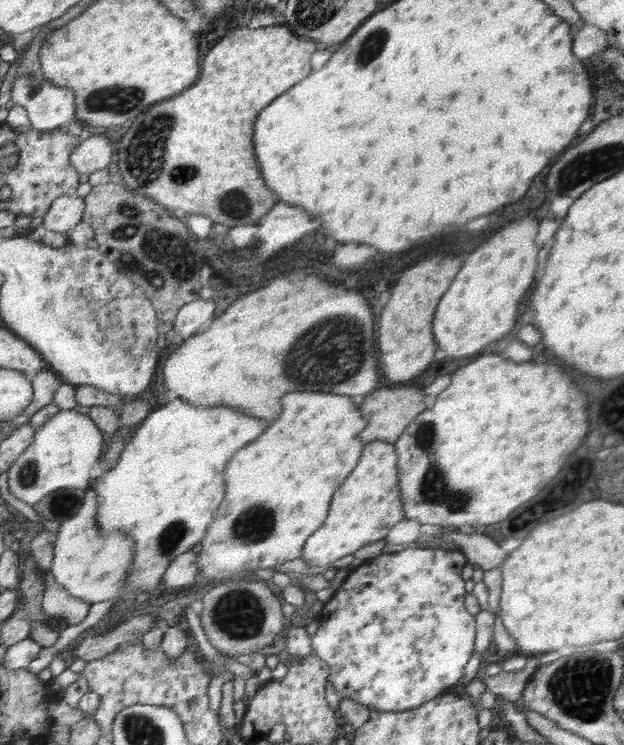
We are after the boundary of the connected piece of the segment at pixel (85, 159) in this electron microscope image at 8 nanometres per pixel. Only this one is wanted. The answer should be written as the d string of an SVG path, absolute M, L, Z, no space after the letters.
M91 136L75 150L71 161L81 173L91 175L108 168L112 164L112 156L114 156L114 148L110 138Z

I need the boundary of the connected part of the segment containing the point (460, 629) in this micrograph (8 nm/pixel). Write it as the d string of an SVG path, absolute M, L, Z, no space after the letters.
M433 537L431 542L420 542L426 546L410 546L406 550L394 552L394 554L381 554L367 562L356 563L349 569L349 575L344 579L342 585L335 590L331 599L325 602L324 607L315 618L319 622L319 627L311 638L312 653L318 658L324 659L331 666L330 682L334 686L340 697L352 699L367 706L369 710L379 710L384 712L405 711L422 706L430 700L442 695L442 692L450 686L454 686L464 675L464 666L472 656L474 650L474 616L464 608L464 580L460 578L462 568L466 566L466 558L462 550L454 547L452 542L445 544Z

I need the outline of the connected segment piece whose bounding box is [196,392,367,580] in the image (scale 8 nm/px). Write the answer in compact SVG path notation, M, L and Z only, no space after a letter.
M322 392L288 394L288 398L284 398L284 414L280 414L280 418L268 428L268 434L240 450L240 454L228 462L228 494L224 496L224 506L220 506L212 530L207 530L208 538L203 538L204 542L200 542L196 549L200 579L216 578L222 570L246 568L253 572L256 568L274 569L299 558L306 538L324 524L334 492L358 464L365 448L358 435L366 428L367 419L346 396Z

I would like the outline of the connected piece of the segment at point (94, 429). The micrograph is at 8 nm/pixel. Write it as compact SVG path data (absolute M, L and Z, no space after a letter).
M62 410L38 429L34 444L9 470L11 491L16 498L34 506L61 488L88 488L108 443L108 436L87 413Z

